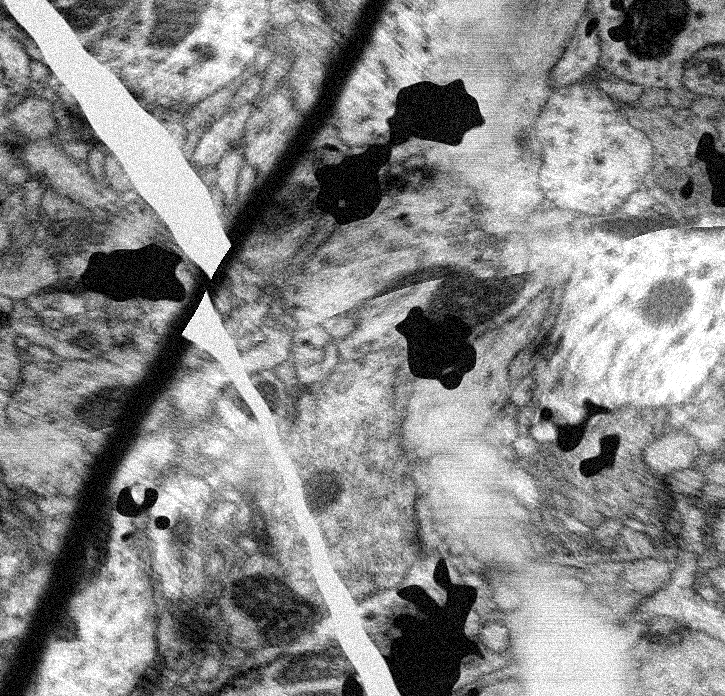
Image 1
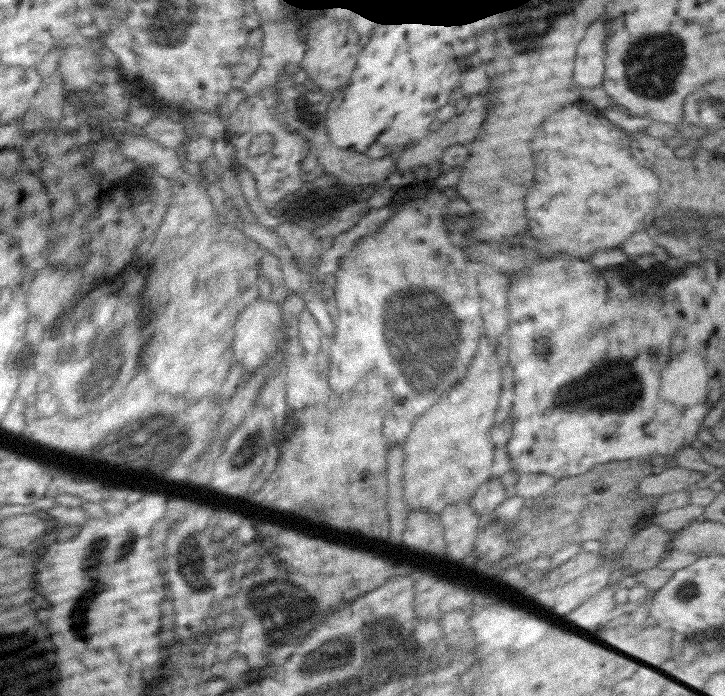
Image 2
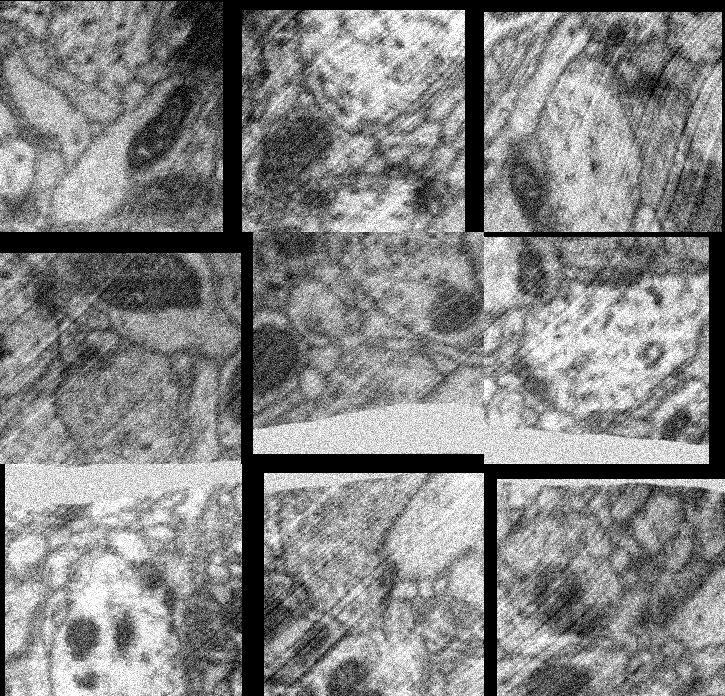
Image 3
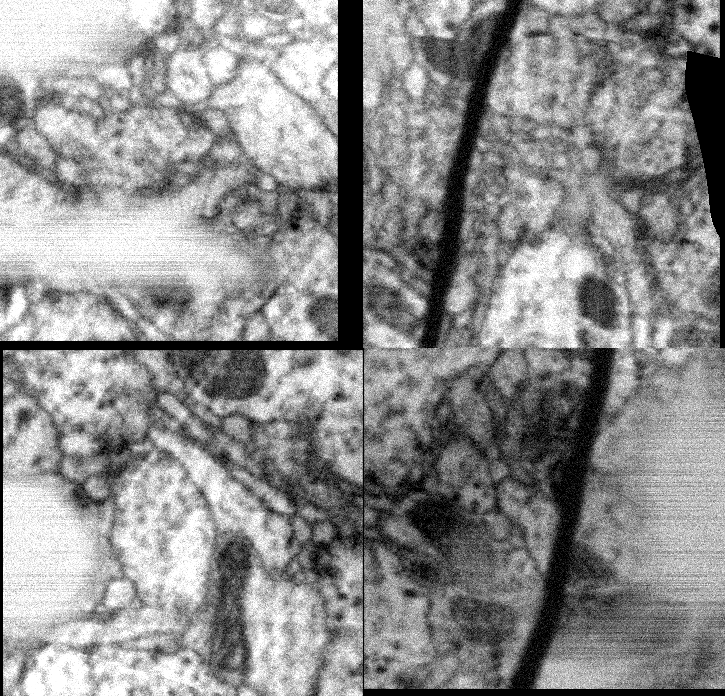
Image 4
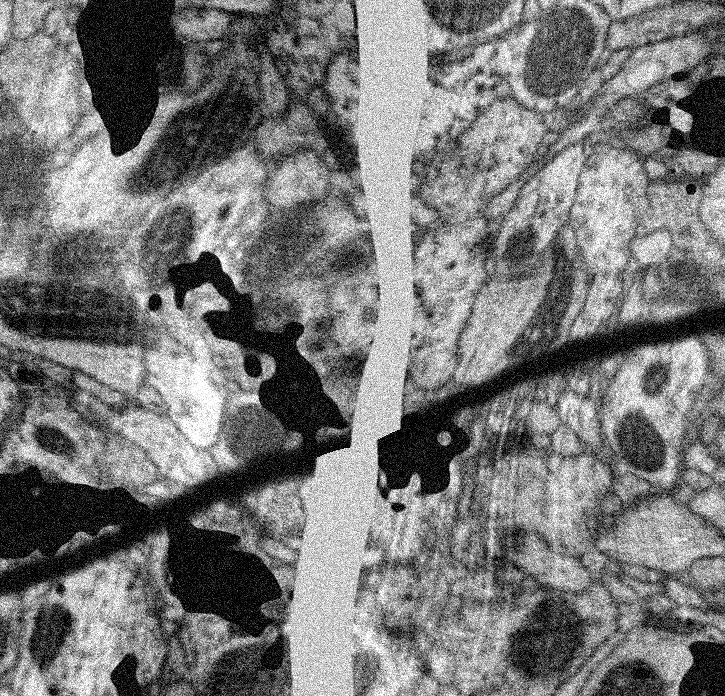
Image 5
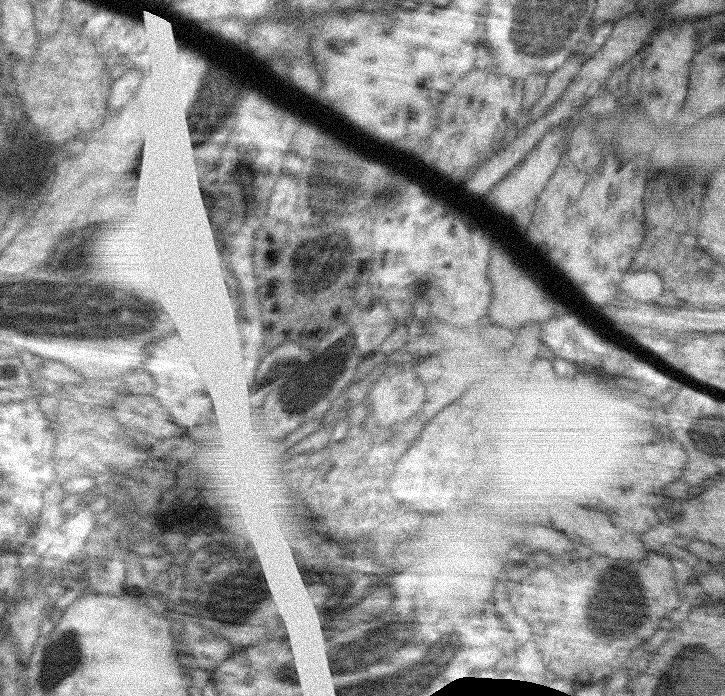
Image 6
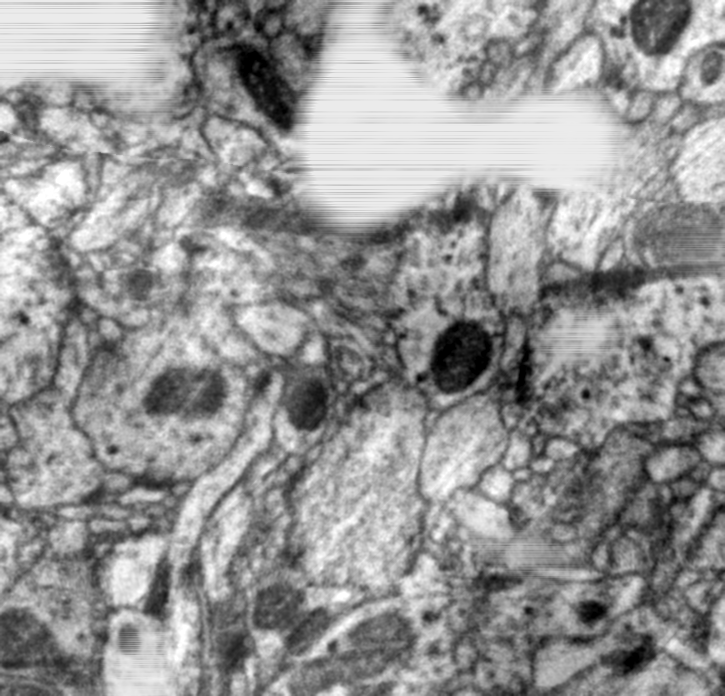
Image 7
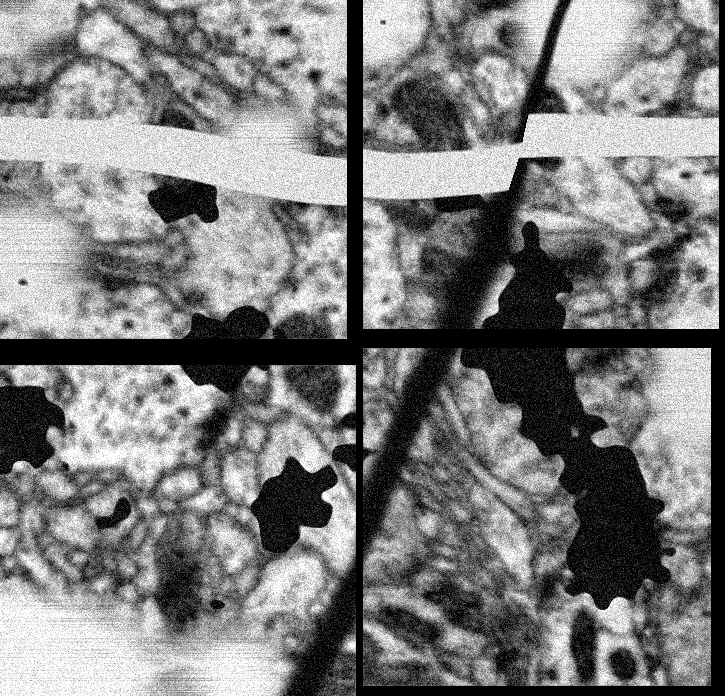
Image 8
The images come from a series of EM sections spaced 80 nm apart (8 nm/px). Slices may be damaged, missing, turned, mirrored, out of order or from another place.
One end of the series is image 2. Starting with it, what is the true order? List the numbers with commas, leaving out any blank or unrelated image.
2, 1, 7, 8, 3, 4, 6, 5

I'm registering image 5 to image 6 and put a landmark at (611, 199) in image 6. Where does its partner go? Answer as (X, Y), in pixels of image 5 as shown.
(622, 186)

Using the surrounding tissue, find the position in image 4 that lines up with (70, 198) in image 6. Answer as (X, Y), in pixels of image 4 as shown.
(609, 520)

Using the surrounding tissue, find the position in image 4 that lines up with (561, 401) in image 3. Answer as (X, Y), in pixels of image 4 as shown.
(123, 58)

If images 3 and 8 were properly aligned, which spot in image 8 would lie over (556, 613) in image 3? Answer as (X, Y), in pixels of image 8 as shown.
(192, 615)

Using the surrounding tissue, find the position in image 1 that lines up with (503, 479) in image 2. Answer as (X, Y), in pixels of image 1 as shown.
(515, 415)

